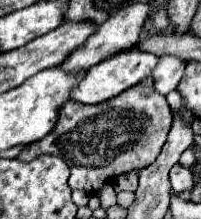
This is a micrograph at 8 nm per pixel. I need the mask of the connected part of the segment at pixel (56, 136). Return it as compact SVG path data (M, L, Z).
M147 77L139 85L123 91L111 101L99 105L75 105L67 101L59 107L59 119L49 135L35 141L17 155L19 161L33 161L39 155L59 155L71 169L71 189L97 193L103 183L133 169L149 167L161 153L171 129L171 113L163 95L153 89L153 79Z

